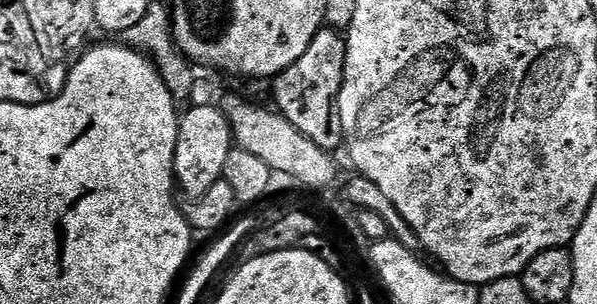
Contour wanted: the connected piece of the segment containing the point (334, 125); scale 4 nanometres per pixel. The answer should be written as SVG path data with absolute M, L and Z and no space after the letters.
M322 27L311 39L311 47L291 63L282 73L272 78L273 101L272 104L278 113L296 129L303 131L311 143L320 149L334 151L343 145L343 127L339 115L339 95L345 74L345 37L340 32L328 27Z

